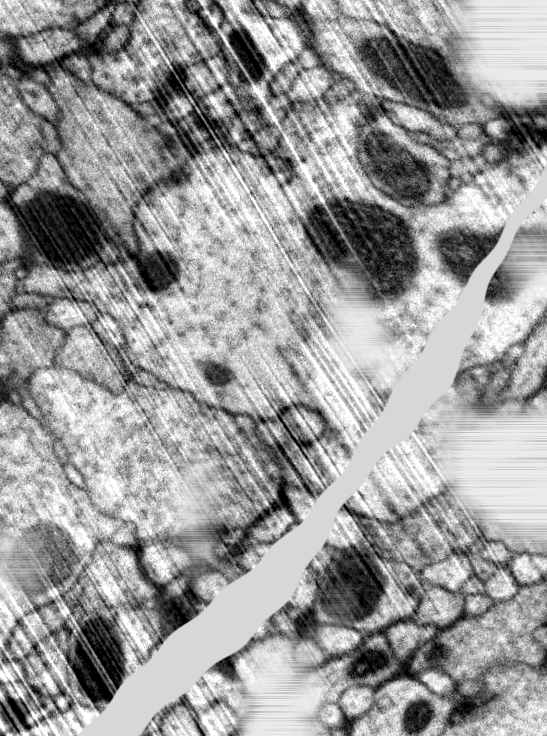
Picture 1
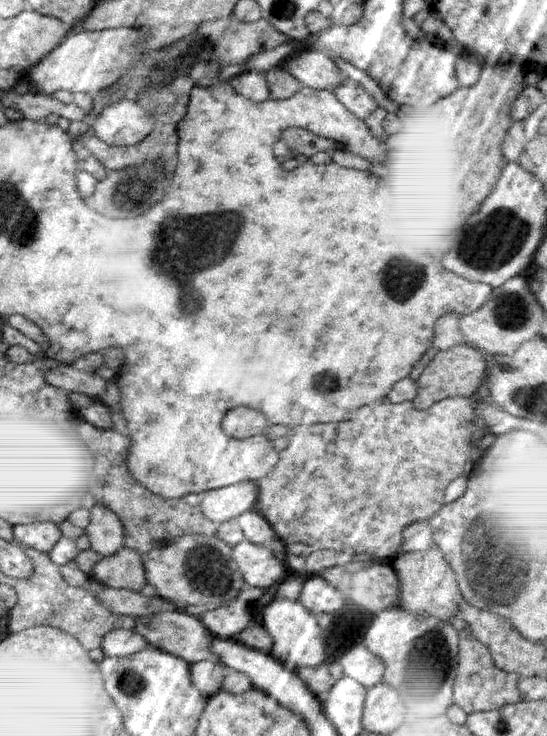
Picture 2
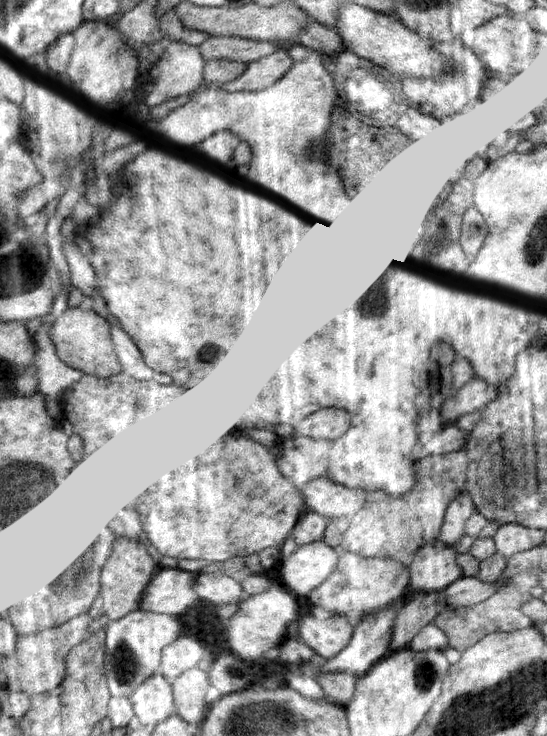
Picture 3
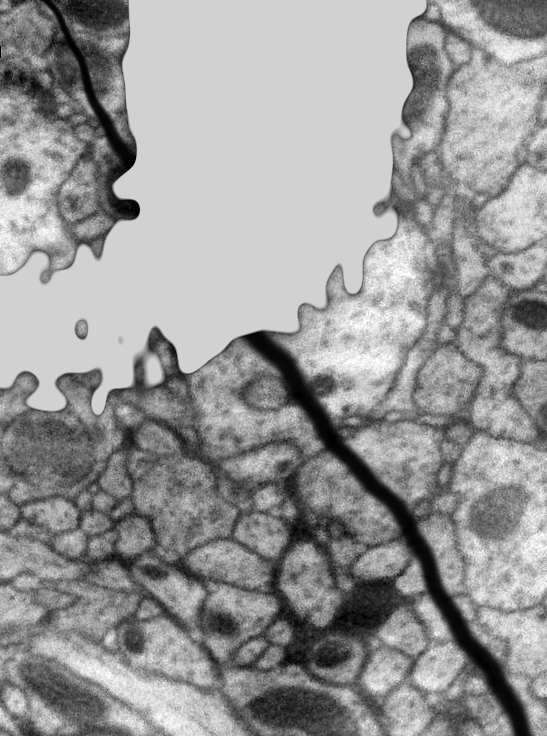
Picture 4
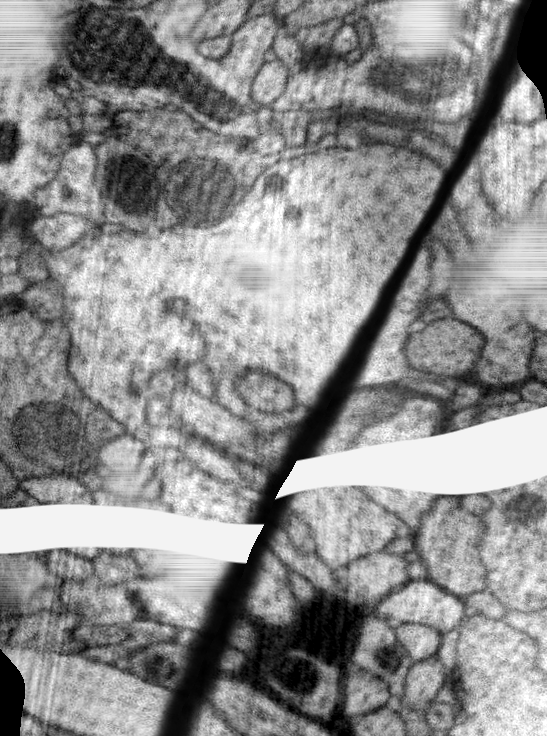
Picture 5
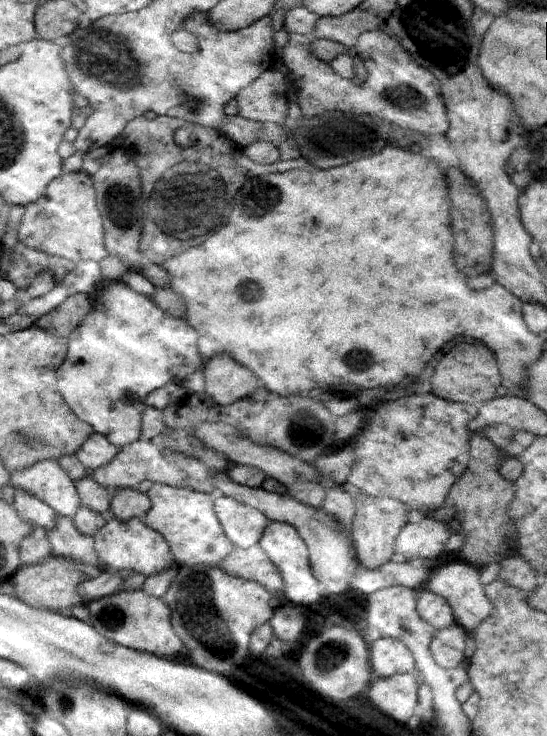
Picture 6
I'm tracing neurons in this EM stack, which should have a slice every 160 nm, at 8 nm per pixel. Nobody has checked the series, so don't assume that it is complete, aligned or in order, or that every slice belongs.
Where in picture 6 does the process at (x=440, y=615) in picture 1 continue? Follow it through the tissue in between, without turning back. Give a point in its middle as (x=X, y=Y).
(x=126, y=503)

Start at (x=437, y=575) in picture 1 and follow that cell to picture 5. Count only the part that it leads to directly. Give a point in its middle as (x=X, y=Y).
(x=121, y=457)

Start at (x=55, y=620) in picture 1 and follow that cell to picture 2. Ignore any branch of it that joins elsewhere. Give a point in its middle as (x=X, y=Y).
(x=512, y=654)

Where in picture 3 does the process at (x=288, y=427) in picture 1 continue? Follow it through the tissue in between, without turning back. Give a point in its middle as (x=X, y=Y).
(x=330, y=423)

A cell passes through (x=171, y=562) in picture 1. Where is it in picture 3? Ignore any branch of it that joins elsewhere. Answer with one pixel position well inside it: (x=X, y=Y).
(x=169, y=591)

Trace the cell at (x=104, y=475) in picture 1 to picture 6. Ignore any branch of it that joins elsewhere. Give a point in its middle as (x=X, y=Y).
(x=377, y=523)

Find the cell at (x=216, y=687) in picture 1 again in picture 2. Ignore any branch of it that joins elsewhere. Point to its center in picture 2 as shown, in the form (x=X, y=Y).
(x=366, y=668)

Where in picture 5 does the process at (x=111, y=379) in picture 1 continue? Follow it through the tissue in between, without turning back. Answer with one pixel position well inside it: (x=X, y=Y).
(x=448, y=349)

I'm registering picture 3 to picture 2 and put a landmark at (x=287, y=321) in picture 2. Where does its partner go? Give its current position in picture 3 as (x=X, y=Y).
(x=256, y=289)

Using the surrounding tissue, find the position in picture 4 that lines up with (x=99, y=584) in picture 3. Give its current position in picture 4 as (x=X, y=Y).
(x=450, y=579)

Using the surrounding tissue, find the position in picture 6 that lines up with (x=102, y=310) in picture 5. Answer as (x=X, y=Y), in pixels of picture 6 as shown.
(x=91, y=334)

